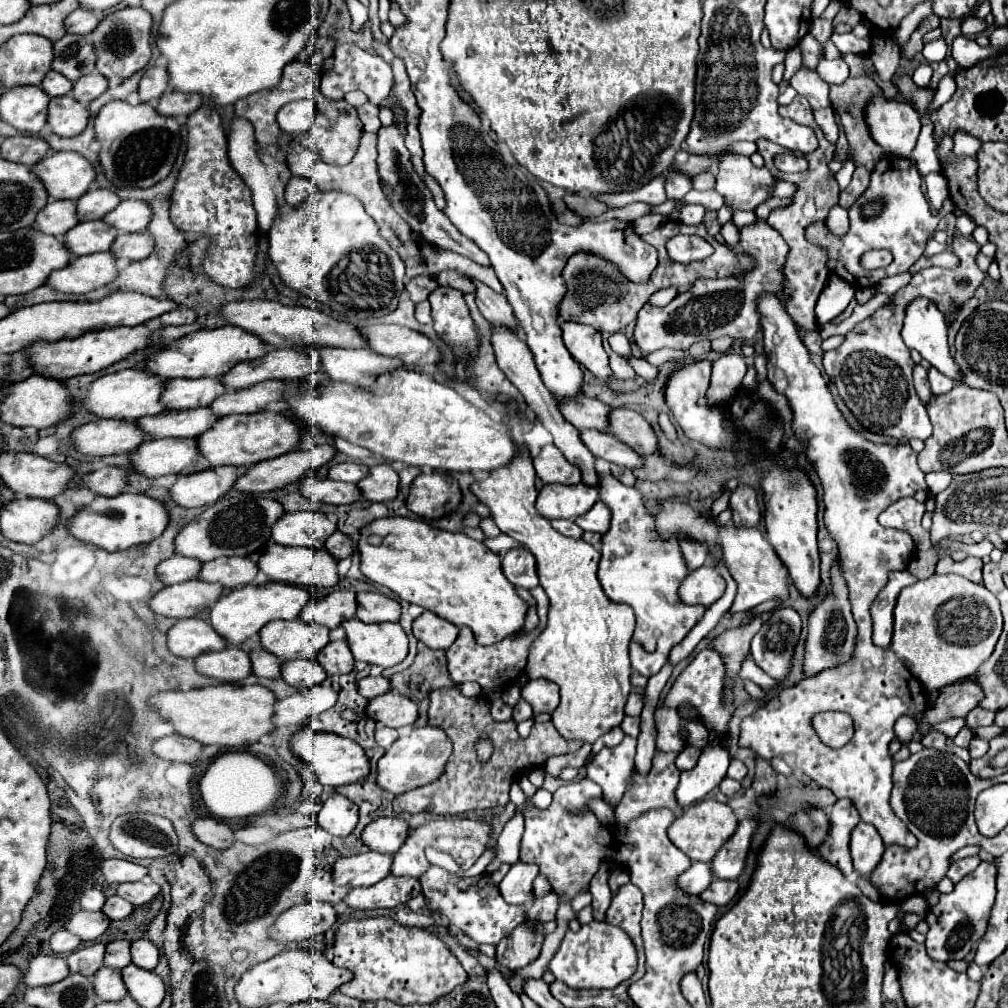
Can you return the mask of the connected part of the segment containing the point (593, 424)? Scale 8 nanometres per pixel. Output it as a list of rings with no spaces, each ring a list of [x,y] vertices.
[[[582,393],[574,395],[574,399],[566,399],[566,403],[558,403],[562,417],[572,423],[576,429],[600,429],[604,431],[608,425],[610,407],[600,403],[598,399],[590,399]]]

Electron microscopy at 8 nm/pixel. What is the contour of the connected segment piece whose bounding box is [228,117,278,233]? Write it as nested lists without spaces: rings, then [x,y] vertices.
[[[234,117],[232,133],[228,135],[228,157],[232,167],[250,187],[254,197],[254,207],[258,213],[258,225],[266,233],[272,225],[272,219],[278,213],[276,197],[272,191],[272,183],[266,175],[264,163],[258,159],[258,153],[256,153],[254,129],[246,119]]]

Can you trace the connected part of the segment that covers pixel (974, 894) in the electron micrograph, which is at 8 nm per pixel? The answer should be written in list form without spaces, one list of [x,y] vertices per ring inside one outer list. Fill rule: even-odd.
[[[982,861],[980,867],[960,879],[952,893],[940,895],[940,901],[934,909],[926,913],[926,923],[930,927],[926,935],[926,951],[934,961],[950,961],[950,959],[964,959],[972,945],[982,939],[988,927],[990,911],[996,899],[996,875],[994,863]]]

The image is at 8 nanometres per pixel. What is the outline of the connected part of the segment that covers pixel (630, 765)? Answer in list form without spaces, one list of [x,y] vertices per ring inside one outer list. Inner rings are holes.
[[[624,735],[618,747],[602,749],[586,769],[588,777],[602,787],[604,799],[610,807],[618,805],[618,801],[626,791],[626,781],[630,779],[630,773],[634,769],[634,757],[636,757],[636,739]]]

